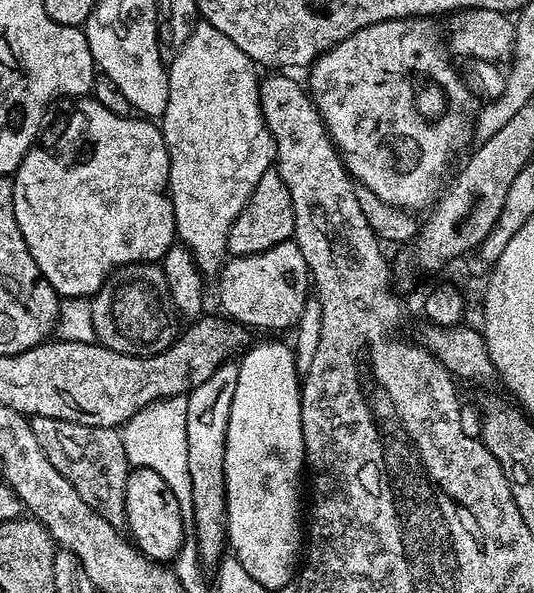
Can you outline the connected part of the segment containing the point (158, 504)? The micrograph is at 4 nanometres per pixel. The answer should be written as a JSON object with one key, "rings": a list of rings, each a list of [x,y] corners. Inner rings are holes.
{"rings":[[[132,468],[129,471],[126,482],[126,518],[130,539],[144,555],[161,562],[172,562],[177,559],[181,551],[179,548],[184,544],[186,517],[178,506],[178,498],[174,498],[166,482],[162,482],[162,477],[154,474],[154,470]]]}

